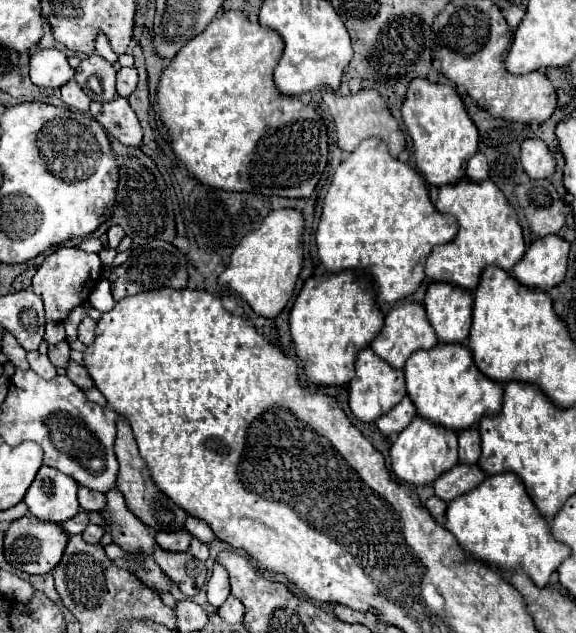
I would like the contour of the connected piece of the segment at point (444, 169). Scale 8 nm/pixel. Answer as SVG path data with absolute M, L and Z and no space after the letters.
M413 78L401 108L407 132L413 138L415 162L423 178L433 186L459 182L465 176L469 158L477 152L479 132L469 118L461 96L451 84L435 84L427 78Z

